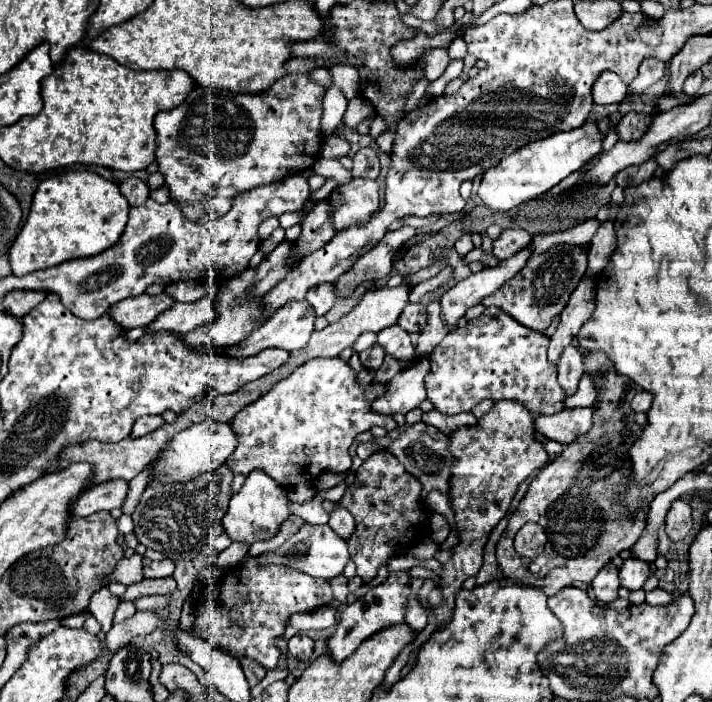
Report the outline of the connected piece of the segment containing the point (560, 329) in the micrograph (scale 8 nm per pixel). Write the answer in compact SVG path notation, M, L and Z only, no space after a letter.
M585 276L581 280L581 284L571 294L571 300L569 300L567 308L561 312L559 326L557 326L555 334L551 336L551 340L549 340L549 360L551 360L553 366L557 366L559 356L563 354L563 350L573 342L573 338L577 336L583 322L595 310L595 284L593 284L593 278L595 276Z

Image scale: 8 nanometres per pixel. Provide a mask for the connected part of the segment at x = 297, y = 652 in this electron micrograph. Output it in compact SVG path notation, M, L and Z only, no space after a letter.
M301 634L293 636L293 638L287 642L287 646L289 646L289 654L295 656L297 660L309 660L311 654L313 654L314 645L315 641L313 638L309 638L309 636L301 636Z

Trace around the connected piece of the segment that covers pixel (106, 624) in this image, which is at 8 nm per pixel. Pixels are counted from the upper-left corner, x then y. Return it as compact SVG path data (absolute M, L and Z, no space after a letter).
M101 588L97 592L97 596L91 598L91 604L89 604L89 612L95 616L95 620L101 624L103 632L107 634L113 626L113 616L115 616L115 610L119 606L119 598L113 596L109 592L109 588Z

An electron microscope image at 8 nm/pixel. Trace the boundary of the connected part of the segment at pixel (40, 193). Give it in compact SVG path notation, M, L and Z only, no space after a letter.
M75 170L45 178L33 196L31 212L9 250L13 274L25 276L67 260L97 256L121 238L127 216L129 204L119 192L119 186L95 172Z

